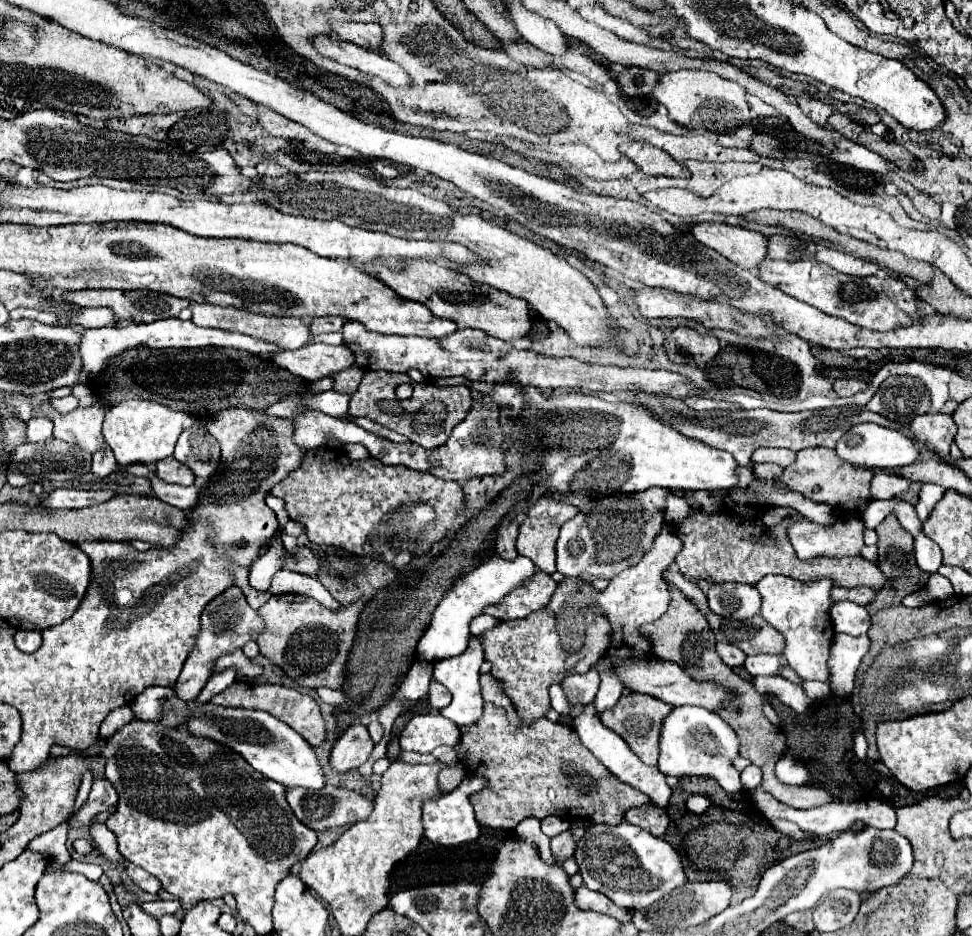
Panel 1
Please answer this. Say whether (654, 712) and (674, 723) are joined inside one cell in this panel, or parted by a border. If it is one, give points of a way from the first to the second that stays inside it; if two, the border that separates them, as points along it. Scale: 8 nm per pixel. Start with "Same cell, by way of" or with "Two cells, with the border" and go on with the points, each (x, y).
Two cells, with the border (658, 767), (658, 759), (660, 754), (659, 740), (663, 720), (665, 720), (665, 718), (669, 716), (669, 714), (671, 714), (672, 707)

